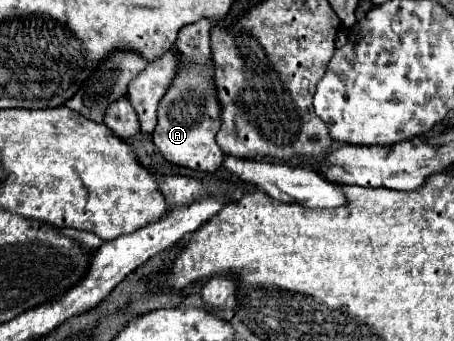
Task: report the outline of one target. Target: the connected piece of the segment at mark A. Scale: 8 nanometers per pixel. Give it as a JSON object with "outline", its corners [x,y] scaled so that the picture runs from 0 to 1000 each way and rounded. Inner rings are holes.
{"outline":[[[441,56],[436,67],[410,73],[392,97],[388,161],[396,179],[396,214],[379,232],[366,279],[348,302],[348,367],[335,384],[335,413],[357,449],[357,460],[392,490],[471,507],[489,490],[493,443],[476,419],[476,390],[485,384],[485,302],[476,279],[476,232],[471,185],[463,155],[463,85],[467,67],[458,56]]]}

